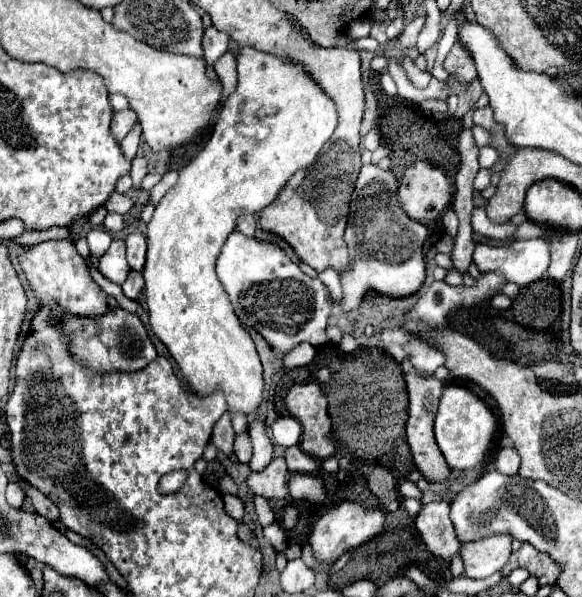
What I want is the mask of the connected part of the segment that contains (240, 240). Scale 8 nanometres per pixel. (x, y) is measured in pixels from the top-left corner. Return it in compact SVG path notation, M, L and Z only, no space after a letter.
M232 231L218 257L216 275L240 323L256 329L276 351L288 351L304 341L312 345L324 345L328 341L326 321L334 305L332 295L322 281L306 277L280 245Z

